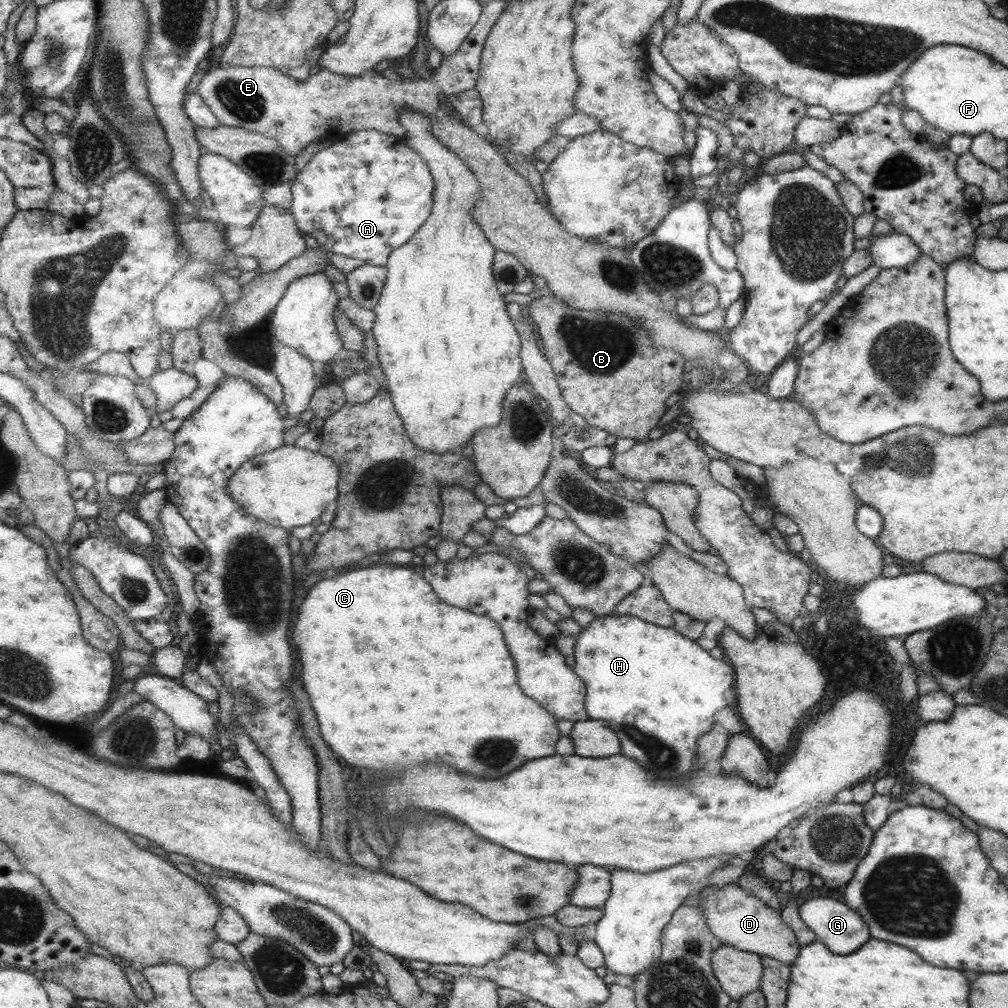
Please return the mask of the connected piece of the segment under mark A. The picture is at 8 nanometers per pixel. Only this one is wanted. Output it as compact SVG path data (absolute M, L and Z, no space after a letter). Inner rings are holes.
M348 129L330 147L315 153L296 176L292 193L292 212L298 227L327 251L349 258L373 260L379 254L391 254L405 246L421 230L434 207L436 184L430 165L403 137Z

